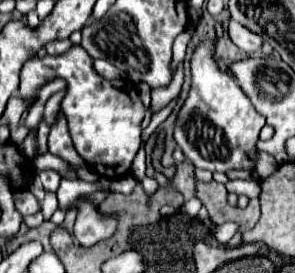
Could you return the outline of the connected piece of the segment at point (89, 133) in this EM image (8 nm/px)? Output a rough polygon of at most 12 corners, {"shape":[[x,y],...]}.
{"shape":[[84,48],[36,56],[20,98],[66,80],[60,110],[76,152],[104,178],[140,150],[136,88],[102,78]]}

